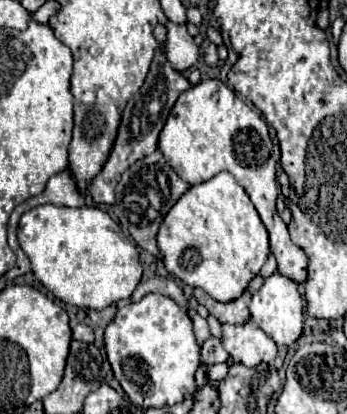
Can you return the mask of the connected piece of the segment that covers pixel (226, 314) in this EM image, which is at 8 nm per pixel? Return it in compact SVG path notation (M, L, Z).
M259 274L254 277L248 284L245 292L236 300L228 303L220 303L216 299L212 299L210 295L206 295L202 289L194 289L194 297L200 305L204 305L210 315L214 315L222 324L244 324L250 317L249 304L254 293L256 293L260 285L262 285L262 276Z

